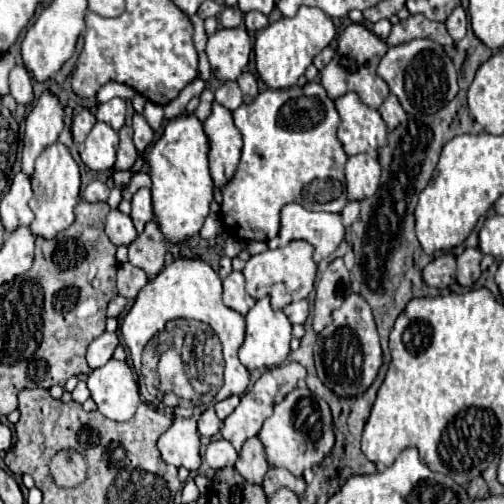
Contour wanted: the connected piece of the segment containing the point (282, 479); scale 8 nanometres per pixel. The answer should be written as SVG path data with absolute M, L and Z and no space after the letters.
M269 468L267 476L263 480L265 496L271 498L271 494L275 494L275 490L279 490L279 488L289 488L297 496L301 496L305 492L305 480L303 478L295 478L289 470L283 470L283 468Z

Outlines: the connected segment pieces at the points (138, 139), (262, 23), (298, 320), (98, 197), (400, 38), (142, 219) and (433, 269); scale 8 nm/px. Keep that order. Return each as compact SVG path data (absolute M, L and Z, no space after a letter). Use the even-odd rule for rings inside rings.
M137 112L133 114L133 130L135 130L133 142L135 142L137 150L143 152L143 150L151 144L151 140L153 140L153 130L151 130L151 126L145 122L143 114L137 114Z
M249 12L249 14L245 16L245 26L247 26L249 32L257 32L257 30L265 28L267 24L269 24L269 20L267 20L267 16L261 14L261 12Z
M299 300L299 302L293 302L289 306L285 306L283 310L289 318L291 324L303 324L307 320L307 314L309 314L309 306L307 306L307 300Z
M93 180L83 192L83 198L87 202L105 202L107 196L109 196L109 186L105 182L99 182L99 180Z
M415 14L415 16L409 16L407 20L395 24L391 28L391 34L387 38L387 44L389 46L399 46L403 42L411 42L415 38L431 38L433 42L439 42L439 44L453 44L447 28L443 22L433 22L433 20L427 20L425 16L421 14Z
M139 188L131 198L131 220L137 232L143 232L143 226L153 220L153 204L151 204L151 190Z
M441 254L433 258L423 268L423 280L433 288L447 288L455 284L455 256L453 254Z

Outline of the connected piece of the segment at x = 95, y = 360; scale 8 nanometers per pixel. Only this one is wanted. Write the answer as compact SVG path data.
M105 332L99 338L95 338L87 348L87 364L95 370L103 364L107 364L113 356L113 350L117 348L119 338L115 332Z

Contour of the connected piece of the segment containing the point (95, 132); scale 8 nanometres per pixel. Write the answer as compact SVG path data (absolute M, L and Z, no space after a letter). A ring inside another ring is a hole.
M97 122L79 152L83 164L95 172L113 168L117 144L119 144L117 132L105 122Z

